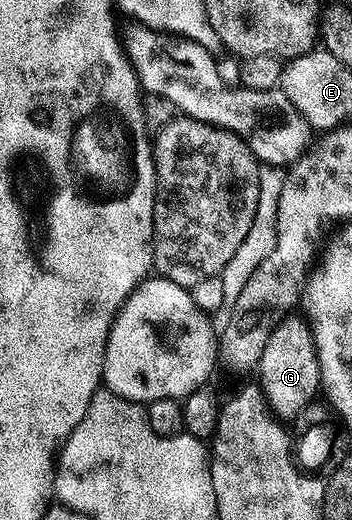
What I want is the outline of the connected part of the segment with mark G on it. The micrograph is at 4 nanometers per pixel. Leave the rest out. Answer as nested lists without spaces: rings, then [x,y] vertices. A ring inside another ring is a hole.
[[[287,315],[276,325],[276,329],[272,329],[268,345],[264,345],[264,353],[260,353],[256,368],[257,382],[262,388],[266,404],[283,421],[297,420],[306,404],[315,402],[322,382],[311,324],[305,318],[297,319],[296,315]]]

